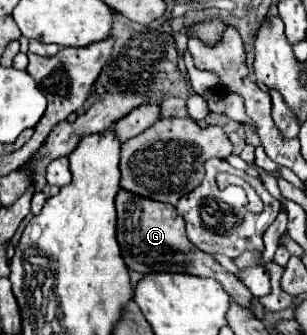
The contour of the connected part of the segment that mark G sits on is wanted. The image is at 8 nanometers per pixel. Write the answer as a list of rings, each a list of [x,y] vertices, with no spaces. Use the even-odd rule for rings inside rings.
[[[124,189],[118,193],[116,199],[116,211],[118,211],[118,243],[122,249],[122,257],[128,269],[138,271],[142,275],[148,273],[188,273],[198,277],[212,277],[222,283],[222,287],[234,297],[234,301],[242,307],[254,313],[254,297],[248,291],[248,287],[228,273],[214,257],[202,253],[200,249],[194,249],[186,237],[184,221],[178,215],[174,205],[150,201],[144,197],[134,197],[132,193],[126,193]]]

